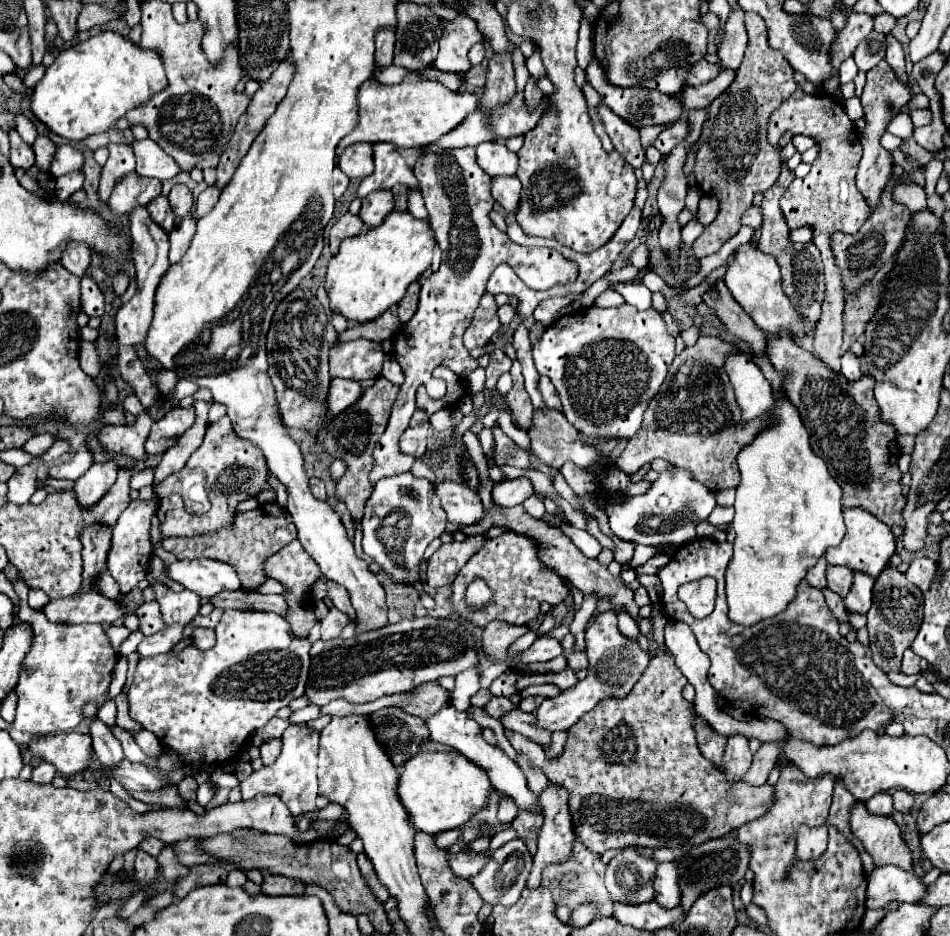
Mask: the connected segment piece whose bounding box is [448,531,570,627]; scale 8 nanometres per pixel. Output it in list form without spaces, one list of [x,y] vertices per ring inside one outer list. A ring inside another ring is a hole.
[[[508,531],[500,537],[488,539],[484,547],[470,557],[470,561],[460,569],[460,573],[450,585],[448,603],[458,613],[460,619],[472,623],[474,627],[484,627],[492,619],[502,619],[510,625],[526,625],[540,615],[542,601],[550,605],[558,605],[566,601],[570,593],[568,585],[570,581],[566,577],[562,577],[554,567],[548,567],[546,563],[542,563],[538,541],[530,539],[528,535]],[[476,577],[482,577],[490,585],[490,589],[494,591],[494,599],[486,607],[472,611],[470,607],[464,605],[464,591],[466,591],[466,585]]]

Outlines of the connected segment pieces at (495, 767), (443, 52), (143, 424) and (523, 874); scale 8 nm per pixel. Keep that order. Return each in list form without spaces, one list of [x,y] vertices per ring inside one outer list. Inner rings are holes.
[[[446,703],[438,713],[430,715],[430,717],[426,719],[426,727],[428,727],[428,731],[430,731],[430,739],[434,739],[434,741],[438,741],[438,743],[444,743],[444,745],[450,745],[450,747],[454,747],[456,751],[462,751],[462,755],[466,755],[468,759],[474,759],[474,763],[478,763],[480,767],[484,767],[484,769],[488,771],[494,787],[496,787],[498,791],[510,795],[510,797],[516,801],[518,809],[528,811],[530,807],[538,805],[538,799],[536,799],[536,797],[532,795],[532,791],[528,789],[528,783],[526,783],[526,777],[522,775],[522,769],[520,769],[514,761],[510,761],[510,759],[504,755],[502,749],[488,745],[488,743],[482,739],[482,735],[480,735],[482,727],[480,727],[474,719],[470,719],[466,713],[456,711],[452,703]]]
[[[458,15],[454,21],[444,21],[444,33],[440,39],[440,53],[432,67],[440,71],[466,73],[470,69],[468,51],[474,43],[480,43],[482,35],[478,35],[474,19],[468,15]]]
[[[138,415],[134,427],[110,425],[106,429],[102,429],[100,441],[110,453],[126,453],[130,457],[142,459],[146,455],[144,441],[146,441],[146,437],[150,433],[152,423],[154,421],[150,419],[150,415]]]
[[[514,839],[492,853],[490,863],[472,881],[474,889],[486,903],[512,905],[518,901],[520,891],[532,869],[532,855],[524,839]]]

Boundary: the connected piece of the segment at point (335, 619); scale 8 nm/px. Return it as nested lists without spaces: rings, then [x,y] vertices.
[[[330,609],[328,615],[322,619],[322,639],[334,639],[340,635],[340,631],[350,623],[348,615],[344,615],[338,609]]]

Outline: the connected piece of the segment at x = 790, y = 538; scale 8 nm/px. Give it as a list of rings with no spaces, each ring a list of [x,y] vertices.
[[[748,351],[730,353],[724,365],[730,377],[730,385],[734,389],[736,403],[742,411],[742,423],[748,423],[760,415],[766,415],[768,411],[772,419],[776,421],[766,425],[764,431],[760,431],[752,439],[752,443],[742,447],[742,451],[738,453],[738,467],[740,467],[742,481],[736,487],[736,503],[734,503],[736,515],[732,521],[732,527],[736,531],[736,541],[734,541],[734,557],[726,571],[726,597],[728,597],[728,609],[730,609],[728,617],[734,623],[750,627],[786,609],[786,605],[796,595],[796,585],[804,579],[810,565],[814,565],[818,557],[826,553],[826,547],[838,545],[846,529],[844,529],[842,505],[840,505],[842,489],[836,483],[836,479],[828,473],[826,463],[818,455],[814,455],[810,447],[810,435],[806,427],[802,425],[802,419],[796,407],[772,389],[770,381],[762,375],[760,367],[754,363],[754,357]]]

